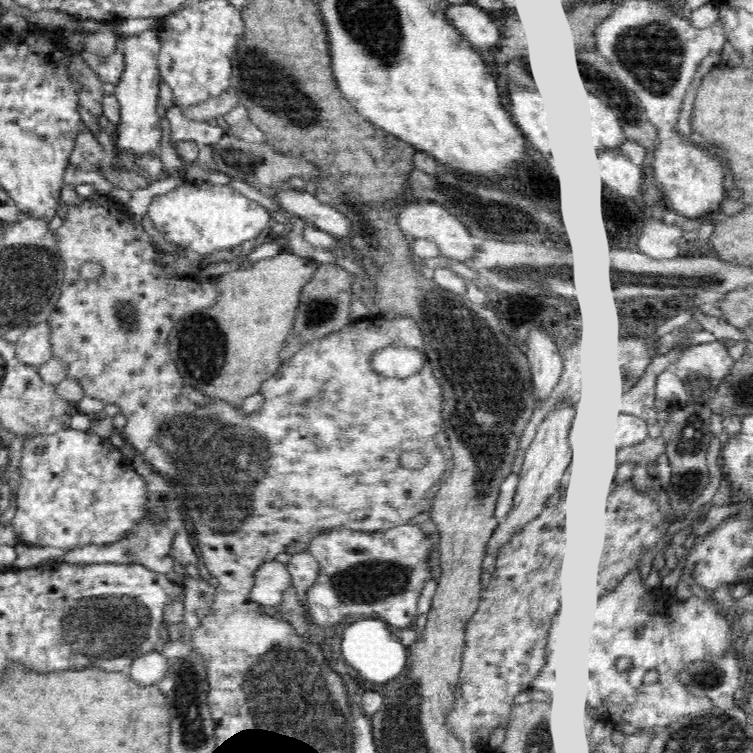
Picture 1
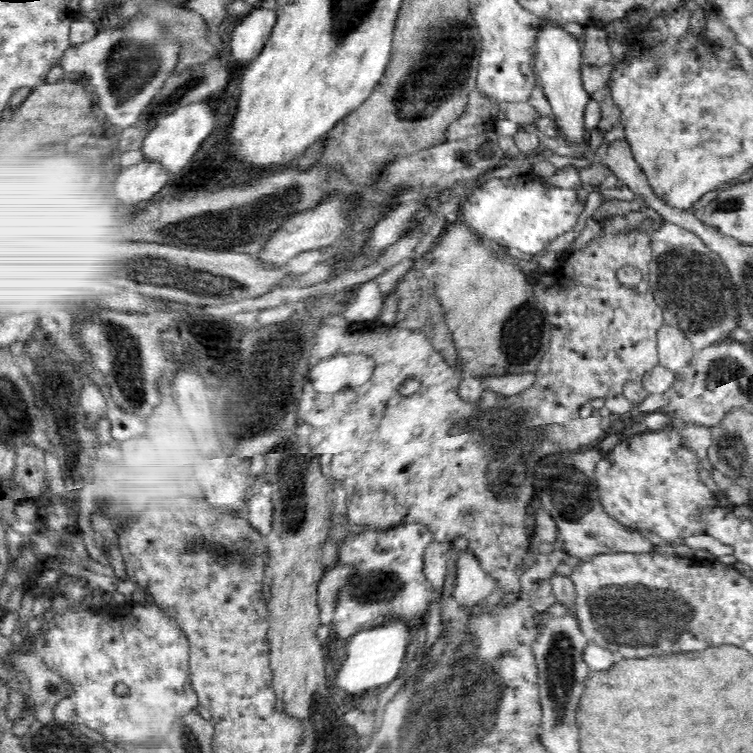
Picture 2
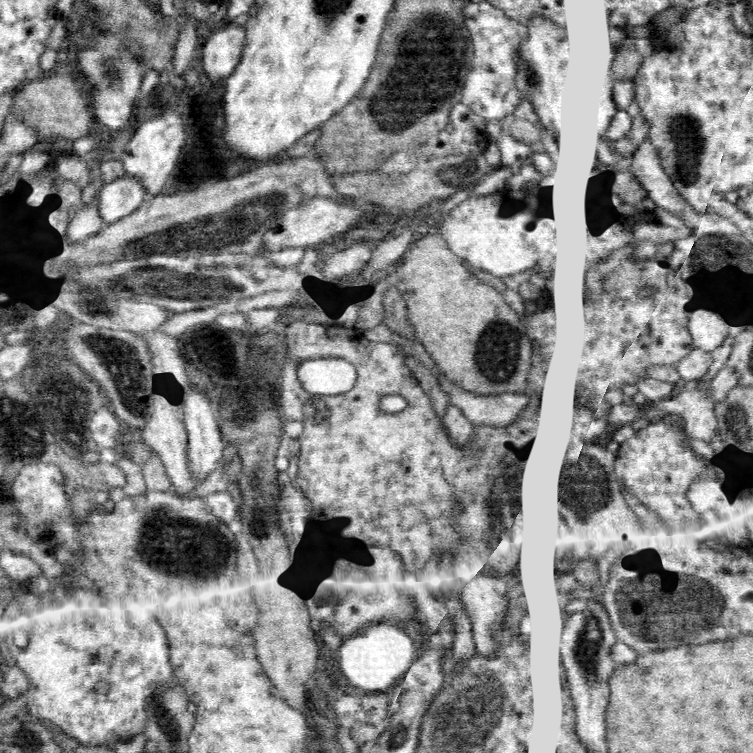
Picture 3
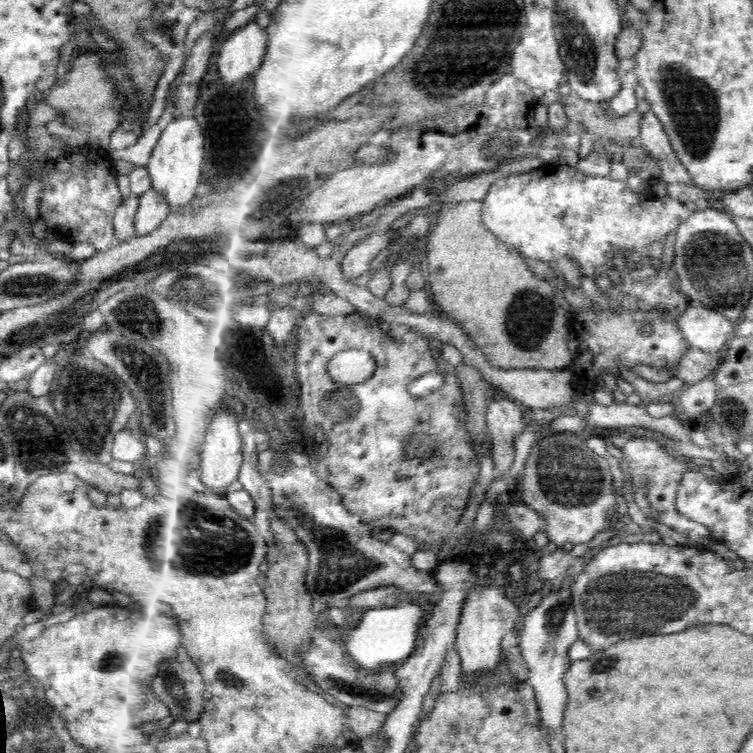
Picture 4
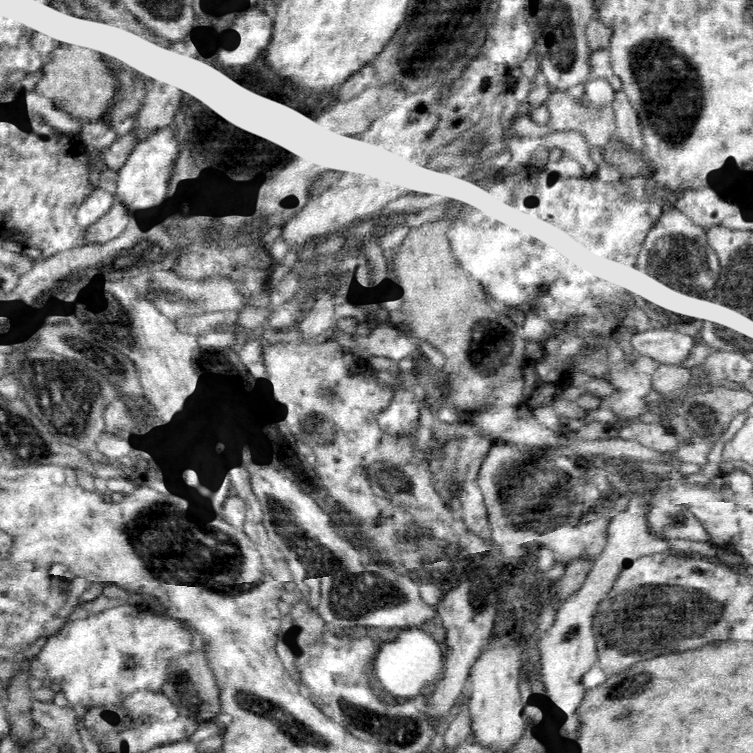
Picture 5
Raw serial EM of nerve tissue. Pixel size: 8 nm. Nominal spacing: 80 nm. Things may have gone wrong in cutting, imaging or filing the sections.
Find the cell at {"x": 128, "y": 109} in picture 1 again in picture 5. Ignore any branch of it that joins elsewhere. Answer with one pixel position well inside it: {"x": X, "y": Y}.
{"x": 560, "y": 3}

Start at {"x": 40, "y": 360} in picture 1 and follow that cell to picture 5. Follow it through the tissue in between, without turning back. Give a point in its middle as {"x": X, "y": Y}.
{"x": 669, "y": 348}

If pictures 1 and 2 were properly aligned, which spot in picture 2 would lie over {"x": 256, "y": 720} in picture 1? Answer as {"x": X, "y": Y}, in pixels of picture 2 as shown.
{"x": 492, "y": 719}

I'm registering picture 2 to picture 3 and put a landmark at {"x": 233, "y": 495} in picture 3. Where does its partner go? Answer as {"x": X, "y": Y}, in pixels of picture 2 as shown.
{"x": 270, "y": 498}

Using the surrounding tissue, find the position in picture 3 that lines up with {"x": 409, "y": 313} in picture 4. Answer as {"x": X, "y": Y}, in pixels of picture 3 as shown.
{"x": 385, "y": 333}

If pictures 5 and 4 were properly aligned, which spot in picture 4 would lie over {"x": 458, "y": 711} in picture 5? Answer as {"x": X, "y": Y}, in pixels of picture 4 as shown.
{"x": 445, "y": 674}

